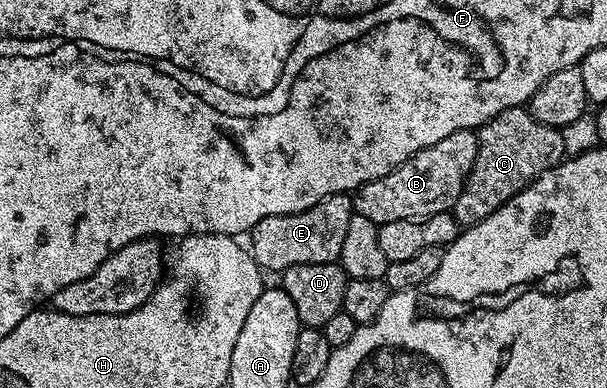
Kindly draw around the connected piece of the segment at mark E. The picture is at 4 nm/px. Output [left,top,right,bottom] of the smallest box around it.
[246,193,349,267]

